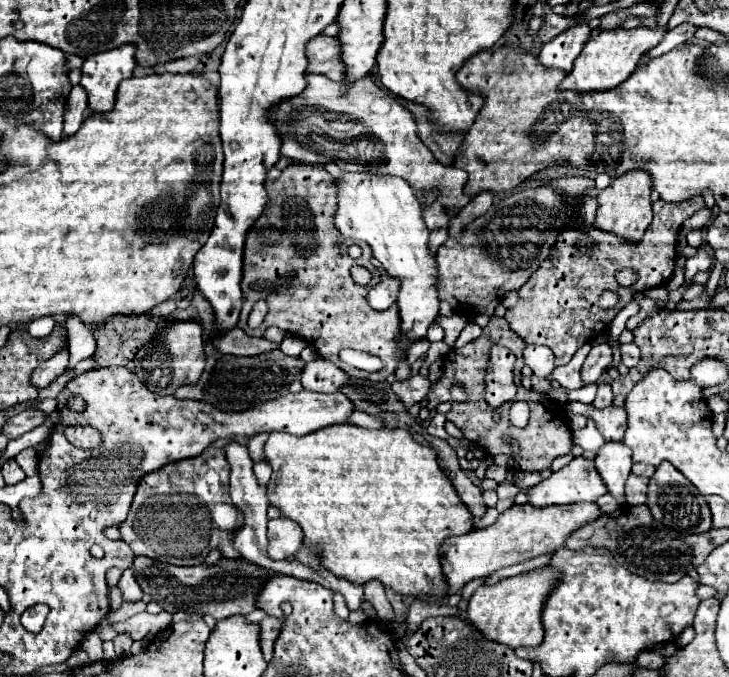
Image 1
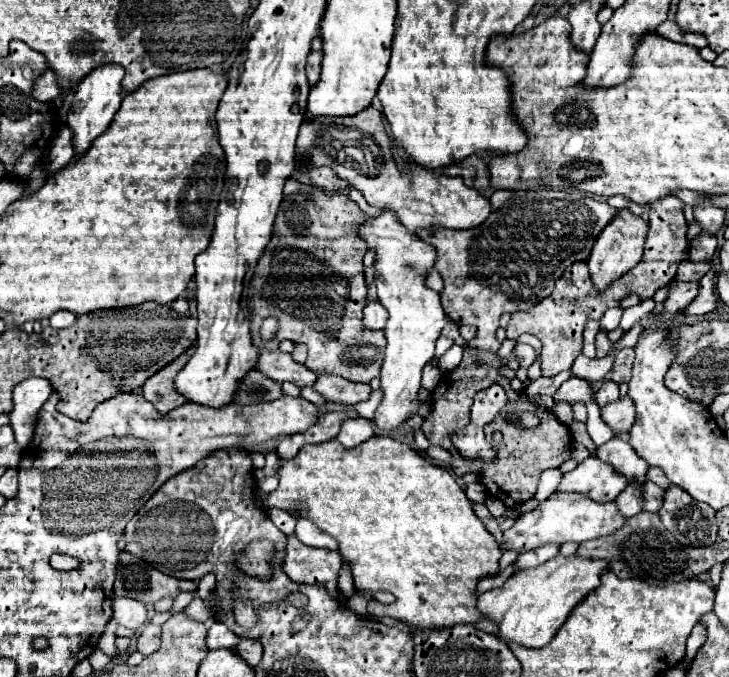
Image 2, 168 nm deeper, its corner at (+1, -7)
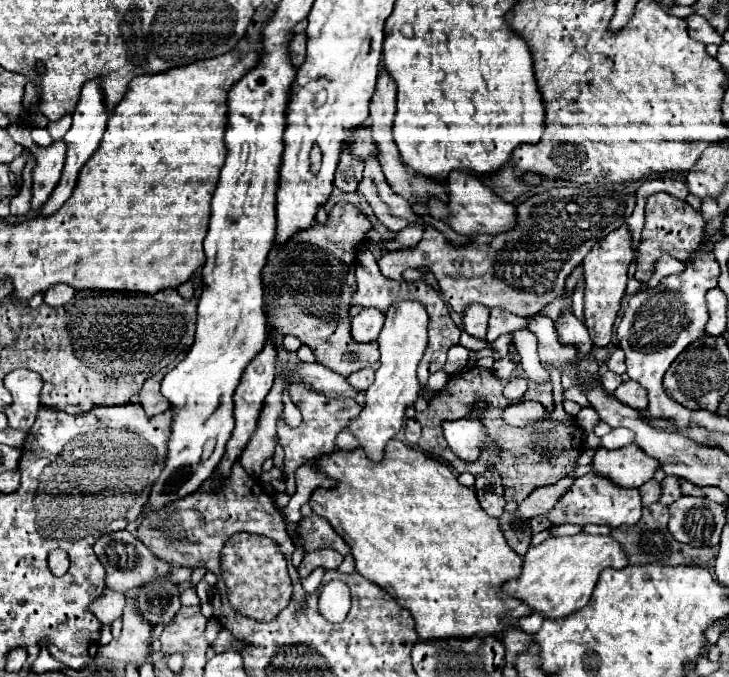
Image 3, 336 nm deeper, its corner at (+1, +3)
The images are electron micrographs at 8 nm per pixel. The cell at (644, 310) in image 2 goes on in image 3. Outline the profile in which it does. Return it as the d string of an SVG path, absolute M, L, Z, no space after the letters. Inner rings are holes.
M662 256L658 262L656 262L656 272L654 272L654 276L650 278L650 282L648 282L648 286L656 286L658 284L658 280L664 276L664 274L676 274L676 272L680 272L684 268L684 262L680 262L680 260L676 260L676 258L670 258L670 256Z

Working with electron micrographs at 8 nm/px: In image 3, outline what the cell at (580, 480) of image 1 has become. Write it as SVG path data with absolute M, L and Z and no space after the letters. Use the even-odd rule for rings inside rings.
M630 444L620 450L598 448L590 466L618 486L638 488L654 476L660 462L650 458L638 444Z

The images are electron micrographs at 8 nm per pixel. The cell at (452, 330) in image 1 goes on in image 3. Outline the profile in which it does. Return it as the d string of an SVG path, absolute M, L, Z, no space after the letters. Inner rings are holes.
M472 304L466 308L462 316L462 328L472 334L474 338L486 340L486 330L488 330L488 314L490 310L482 304Z

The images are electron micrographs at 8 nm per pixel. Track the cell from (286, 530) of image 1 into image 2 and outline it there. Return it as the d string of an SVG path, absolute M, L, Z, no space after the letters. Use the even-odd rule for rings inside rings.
M288 536L284 572L296 584L324 584L328 592L336 592L338 570L342 568L342 556L338 550L304 548L294 536Z

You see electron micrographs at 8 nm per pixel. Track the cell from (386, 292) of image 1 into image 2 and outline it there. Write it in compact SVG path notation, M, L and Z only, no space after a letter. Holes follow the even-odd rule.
M370 302L364 308L362 322L364 322L366 330L382 330L386 324L386 318L388 318L388 312L384 312L384 306L378 302Z

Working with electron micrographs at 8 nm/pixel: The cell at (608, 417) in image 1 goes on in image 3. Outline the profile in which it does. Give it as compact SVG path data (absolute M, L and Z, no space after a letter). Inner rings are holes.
M626 380L622 382L616 390L614 390L614 396L622 402L622 404L628 404L636 410L646 410L648 406L648 396L646 396L646 390L636 386L634 380Z

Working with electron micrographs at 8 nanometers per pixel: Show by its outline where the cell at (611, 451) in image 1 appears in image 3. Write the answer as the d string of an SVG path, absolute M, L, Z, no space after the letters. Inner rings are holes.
M614 428L610 434L602 438L602 446L608 450L618 450L634 442L634 434L628 428Z

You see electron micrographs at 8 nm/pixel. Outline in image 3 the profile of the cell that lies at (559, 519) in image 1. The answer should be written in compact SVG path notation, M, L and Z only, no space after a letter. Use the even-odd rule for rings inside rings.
M586 474L574 480L574 484L558 498L556 506L546 512L544 516L552 524L604 524L610 528L622 526L622 524L636 524L640 520L642 504L640 494L636 488L622 488L610 482L608 478L602 478L598 474Z

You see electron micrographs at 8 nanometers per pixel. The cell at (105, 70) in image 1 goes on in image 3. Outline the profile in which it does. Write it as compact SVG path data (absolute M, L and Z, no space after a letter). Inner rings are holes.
M94 78L90 82L86 82L82 86L82 94L80 94L80 100L76 104L76 110L74 110L74 120L72 120L72 128L66 132L64 136L64 142L66 142L66 164L64 164L64 170L62 170L62 178L58 182L58 186L54 188L54 192L50 194L46 206L42 208L42 212L48 216L52 212L56 212L64 200L70 198L74 186L76 186L76 178L78 178L78 172L80 168L86 164L86 160L98 150L100 146L100 140L102 140L102 134L106 130L106 122L108 122L108 110L106 110L106 102L104 102L104 92L102 92L102 86L100 86L100 78Z

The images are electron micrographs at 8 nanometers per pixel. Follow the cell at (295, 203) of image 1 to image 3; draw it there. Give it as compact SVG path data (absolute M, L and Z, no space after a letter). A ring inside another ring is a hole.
M338 202L334 204L332 214L328 214L328 220L324 224L314 222L308 230L296 234L296 238L290 238L286 246L280 246L280 250L270 250L268 262L262 270L268 330L274 334L292 334L300 338L306 346L312 348L316 362L342 376L348 376L378 362L378 342L356 342L350 334L350 300L356 292L356 250L366 238L368 230L368 216L364 216L354 204Z

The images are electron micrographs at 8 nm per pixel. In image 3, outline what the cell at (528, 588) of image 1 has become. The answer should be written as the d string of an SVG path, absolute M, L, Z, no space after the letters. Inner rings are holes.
M576 534L548 538L528 550L528 554L524 556L522 574L514 580L504 582L502 590L528 604L532 612L542 614L546 620L558 620L584 608L590 602L596 580L604 568L624 568L626 564L626 554L610 536Z

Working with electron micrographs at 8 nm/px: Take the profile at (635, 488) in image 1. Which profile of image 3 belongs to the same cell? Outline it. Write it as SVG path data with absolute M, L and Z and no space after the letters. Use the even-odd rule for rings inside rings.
M666 476L662 480L662 494L660 494L660 502L664 506L670 506L674 500L678 500L682 496L680 486L678 486L678 478L676 476Z

